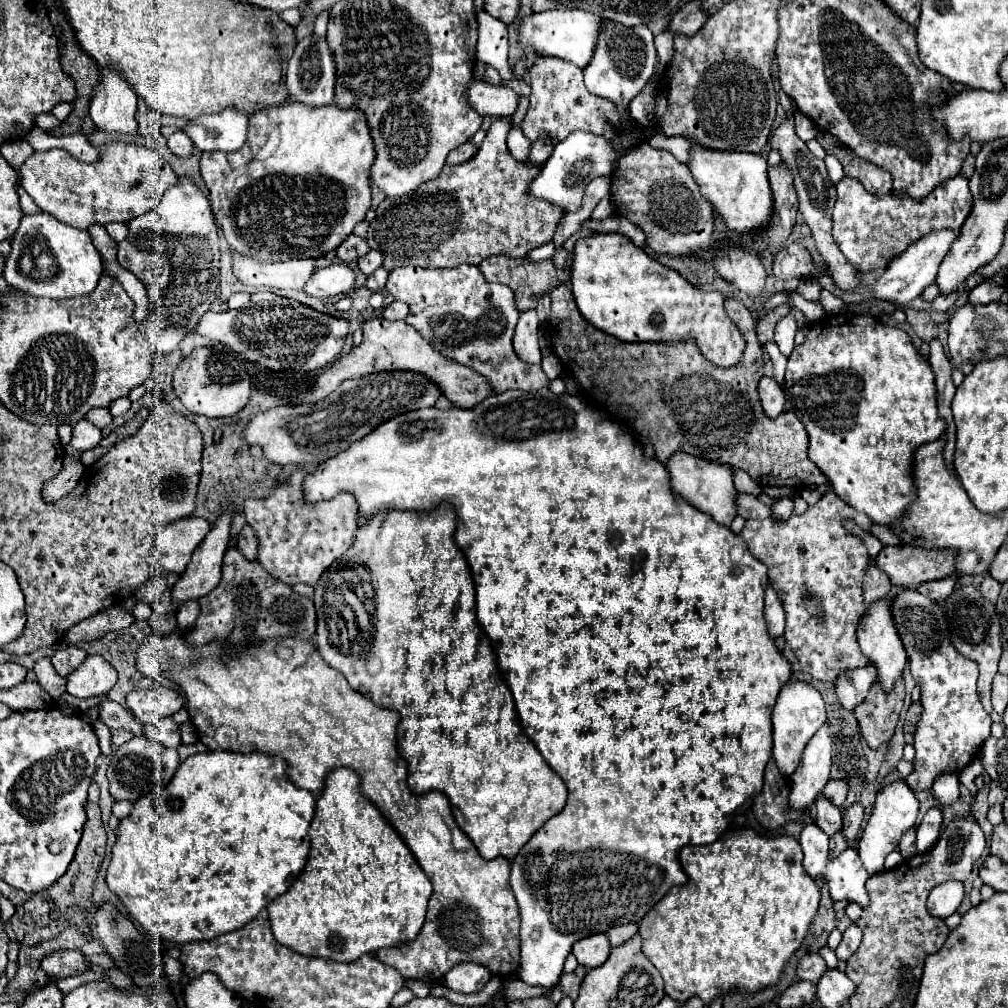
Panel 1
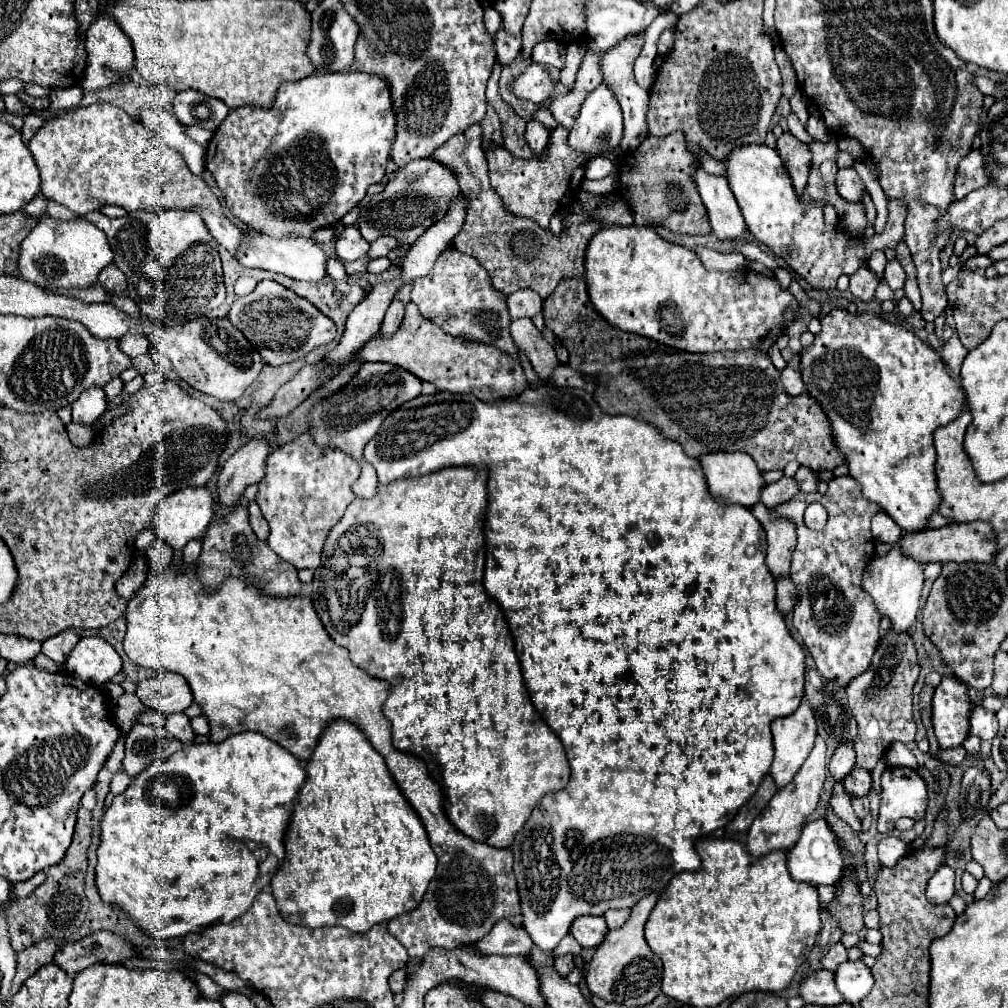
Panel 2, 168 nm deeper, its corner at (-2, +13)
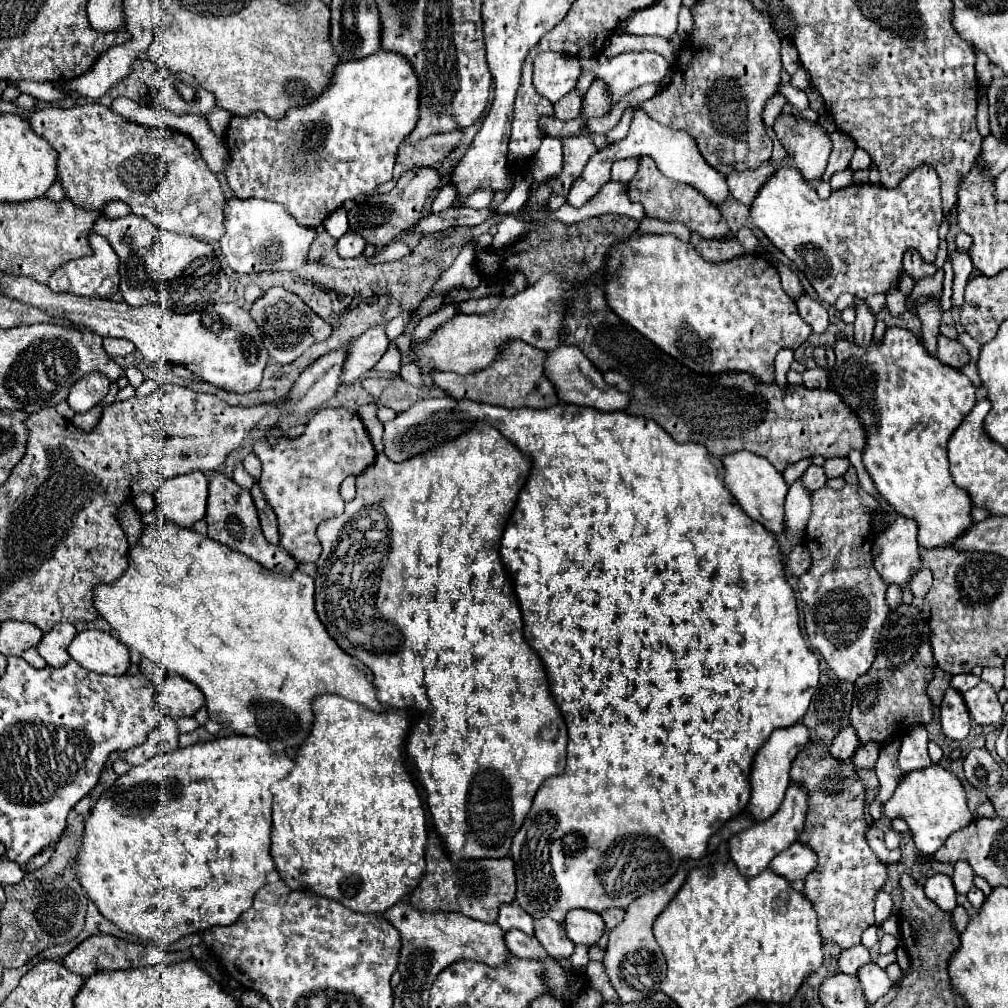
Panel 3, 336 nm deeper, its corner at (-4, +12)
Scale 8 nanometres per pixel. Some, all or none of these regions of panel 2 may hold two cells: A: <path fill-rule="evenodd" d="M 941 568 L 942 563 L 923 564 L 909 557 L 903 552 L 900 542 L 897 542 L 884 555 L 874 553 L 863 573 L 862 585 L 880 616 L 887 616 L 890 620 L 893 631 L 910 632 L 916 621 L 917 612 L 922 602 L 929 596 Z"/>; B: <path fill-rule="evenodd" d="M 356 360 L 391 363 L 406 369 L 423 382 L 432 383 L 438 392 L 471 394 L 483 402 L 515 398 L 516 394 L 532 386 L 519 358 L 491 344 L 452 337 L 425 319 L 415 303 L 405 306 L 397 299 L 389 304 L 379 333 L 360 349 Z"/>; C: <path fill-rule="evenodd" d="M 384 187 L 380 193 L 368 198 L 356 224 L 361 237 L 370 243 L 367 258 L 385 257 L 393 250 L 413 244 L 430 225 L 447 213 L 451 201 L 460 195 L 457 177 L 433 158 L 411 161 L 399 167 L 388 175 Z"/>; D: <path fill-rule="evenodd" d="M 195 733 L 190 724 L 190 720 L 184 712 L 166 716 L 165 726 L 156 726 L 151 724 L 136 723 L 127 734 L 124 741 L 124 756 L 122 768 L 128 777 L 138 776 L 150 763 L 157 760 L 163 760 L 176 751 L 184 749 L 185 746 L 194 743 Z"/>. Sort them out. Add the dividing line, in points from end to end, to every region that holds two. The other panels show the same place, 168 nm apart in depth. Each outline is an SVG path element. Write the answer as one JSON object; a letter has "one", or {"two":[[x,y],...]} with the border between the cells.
{"A":{"two":[[924,564],[923,585],[920,592],[921,602]]},"B":{"two":[[406,306],[401,323],[393,334],[388,337],[377,334]]},"C":{"two":[[370,243],[383,235],[391,235],[398,238],[403,246]]},"D":{"two":[[165,726],[173,736],[186,745]]}}

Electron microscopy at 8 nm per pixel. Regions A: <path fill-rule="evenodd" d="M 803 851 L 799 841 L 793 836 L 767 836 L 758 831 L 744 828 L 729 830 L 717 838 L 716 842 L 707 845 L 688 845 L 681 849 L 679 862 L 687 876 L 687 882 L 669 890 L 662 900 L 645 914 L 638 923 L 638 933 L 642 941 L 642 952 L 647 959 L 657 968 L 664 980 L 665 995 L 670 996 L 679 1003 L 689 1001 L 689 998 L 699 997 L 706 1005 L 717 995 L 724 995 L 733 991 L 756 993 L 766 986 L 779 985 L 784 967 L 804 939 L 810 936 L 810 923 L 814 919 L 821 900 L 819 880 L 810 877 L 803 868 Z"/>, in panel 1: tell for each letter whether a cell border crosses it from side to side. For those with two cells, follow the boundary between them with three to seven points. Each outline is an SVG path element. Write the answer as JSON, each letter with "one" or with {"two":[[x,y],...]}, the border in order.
{"A":"one"}

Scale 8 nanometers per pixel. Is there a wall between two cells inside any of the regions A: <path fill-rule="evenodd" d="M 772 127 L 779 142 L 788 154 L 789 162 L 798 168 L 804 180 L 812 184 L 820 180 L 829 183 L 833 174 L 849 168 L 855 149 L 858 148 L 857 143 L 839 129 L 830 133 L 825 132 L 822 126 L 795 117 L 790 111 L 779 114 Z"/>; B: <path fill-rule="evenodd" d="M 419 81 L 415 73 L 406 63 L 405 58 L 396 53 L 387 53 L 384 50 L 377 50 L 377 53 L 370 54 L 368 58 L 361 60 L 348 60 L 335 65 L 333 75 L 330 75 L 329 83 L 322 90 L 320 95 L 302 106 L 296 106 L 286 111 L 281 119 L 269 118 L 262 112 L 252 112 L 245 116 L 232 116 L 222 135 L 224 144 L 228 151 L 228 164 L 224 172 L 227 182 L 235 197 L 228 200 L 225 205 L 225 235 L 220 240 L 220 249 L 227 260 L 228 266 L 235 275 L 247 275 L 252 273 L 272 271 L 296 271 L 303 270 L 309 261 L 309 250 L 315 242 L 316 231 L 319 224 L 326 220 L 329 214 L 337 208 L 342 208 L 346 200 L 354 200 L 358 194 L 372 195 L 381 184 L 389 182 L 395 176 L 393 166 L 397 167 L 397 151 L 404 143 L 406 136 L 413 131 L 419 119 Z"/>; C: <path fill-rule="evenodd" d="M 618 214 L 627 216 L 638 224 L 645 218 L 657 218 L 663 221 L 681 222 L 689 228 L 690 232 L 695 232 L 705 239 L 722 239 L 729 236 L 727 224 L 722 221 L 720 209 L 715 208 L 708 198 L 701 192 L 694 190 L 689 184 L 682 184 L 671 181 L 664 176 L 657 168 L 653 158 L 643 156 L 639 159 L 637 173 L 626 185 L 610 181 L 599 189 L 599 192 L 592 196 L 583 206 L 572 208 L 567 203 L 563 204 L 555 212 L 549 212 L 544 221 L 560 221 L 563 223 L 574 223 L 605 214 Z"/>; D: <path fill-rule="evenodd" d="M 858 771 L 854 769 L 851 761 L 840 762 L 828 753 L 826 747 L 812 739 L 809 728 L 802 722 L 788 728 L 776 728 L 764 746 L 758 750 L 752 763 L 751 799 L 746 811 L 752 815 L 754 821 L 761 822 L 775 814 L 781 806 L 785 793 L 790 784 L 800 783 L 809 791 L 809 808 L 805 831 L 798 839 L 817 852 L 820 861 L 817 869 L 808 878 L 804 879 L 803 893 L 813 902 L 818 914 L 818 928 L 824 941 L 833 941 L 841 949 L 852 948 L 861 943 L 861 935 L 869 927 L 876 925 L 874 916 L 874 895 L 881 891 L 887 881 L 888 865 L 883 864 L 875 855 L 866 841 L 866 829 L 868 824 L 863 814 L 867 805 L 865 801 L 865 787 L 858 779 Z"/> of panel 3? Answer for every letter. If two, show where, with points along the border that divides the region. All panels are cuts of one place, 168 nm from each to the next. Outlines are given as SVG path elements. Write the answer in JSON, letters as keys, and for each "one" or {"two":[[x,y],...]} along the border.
{"A":{"two":[[828,133],[829,155],[820,179]]},"B":{"two":[[234,198],[261,198],[280,203],[301,225],[313,228]]},"C":{"two":[[626,185],[628,199],[637,202],[645,213]]},"D":{"two":[[813,740],[792,761],[789,773],[789,781],[791,783]]}}

